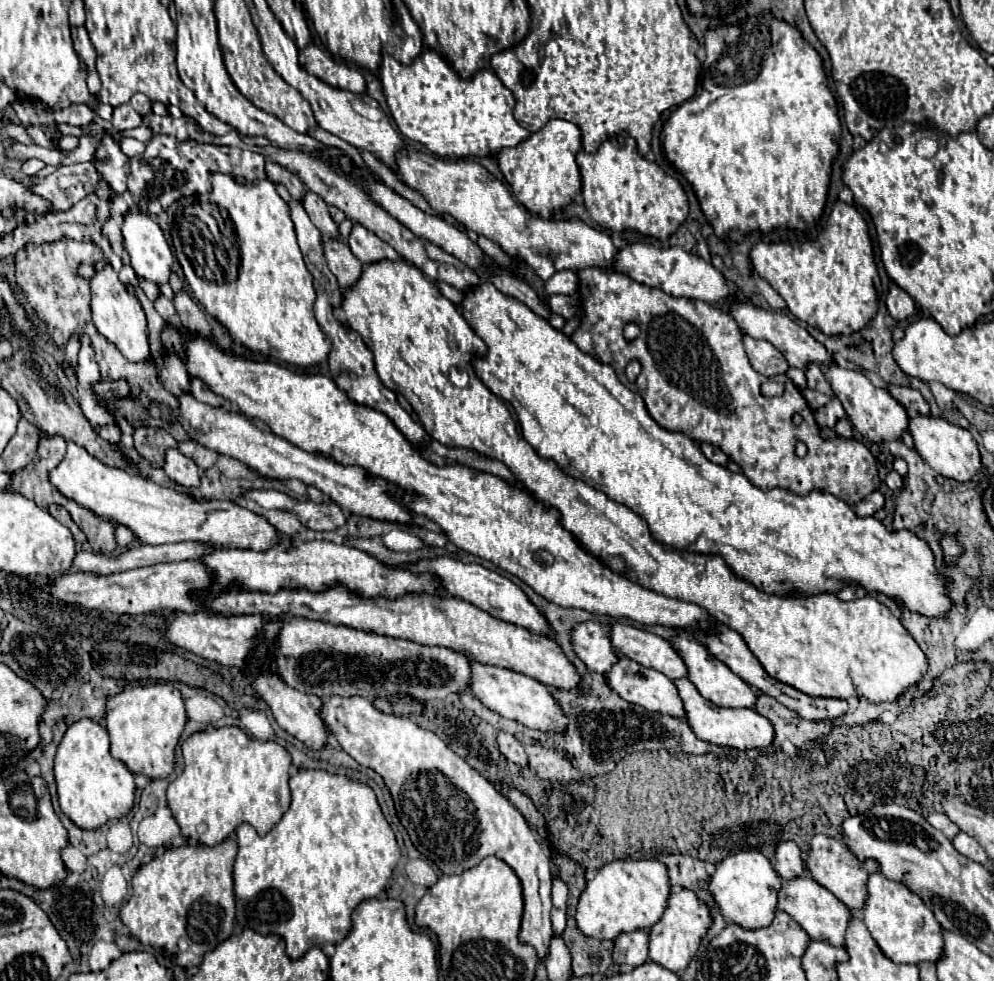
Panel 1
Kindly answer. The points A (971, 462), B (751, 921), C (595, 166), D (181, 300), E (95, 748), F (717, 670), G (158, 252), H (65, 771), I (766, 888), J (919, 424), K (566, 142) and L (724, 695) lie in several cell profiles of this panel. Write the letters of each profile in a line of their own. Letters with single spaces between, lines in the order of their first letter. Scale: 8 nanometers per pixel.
A J
B I
C
D
E H
F L
G
K

